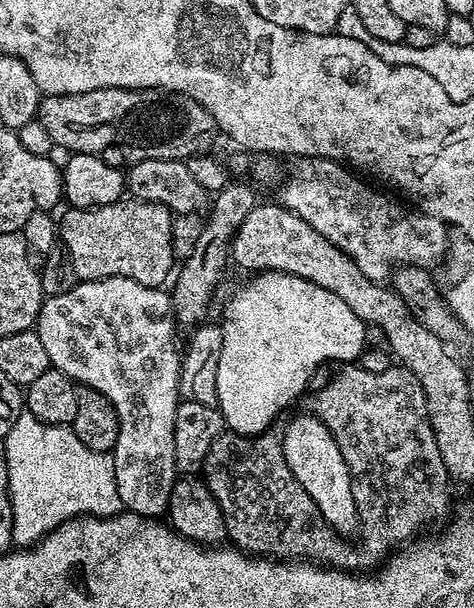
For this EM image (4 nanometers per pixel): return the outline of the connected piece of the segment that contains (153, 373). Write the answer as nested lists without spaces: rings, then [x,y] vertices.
[[[99,277],[96,281],[78,280],[77,285],[71,287],[71,291],[63,291],[63,295],[45,297],[42,300],[35,331],[39,335],[39,340],[43,342],[43,348],[47,351],[47,359],[52,368],[58,369],[63,375],[70,377],[78,386],[99,391],[115,407],[115,415],[119,419],[119,435],[115,439],[111,452],[115,463],[115,487],[119,491],[122,506],[128,512],[138,513],[141,517],[164,518],[169,512],[173,482],[179,477],[175,463],[175,411],[179,404],[177,388],[181,374],[182,350],[179,345],[177,349],[179,326],[176,317],[173,316],[172,296],[164,288],[135,283],[135,279],[127,279],[126,277]]]

